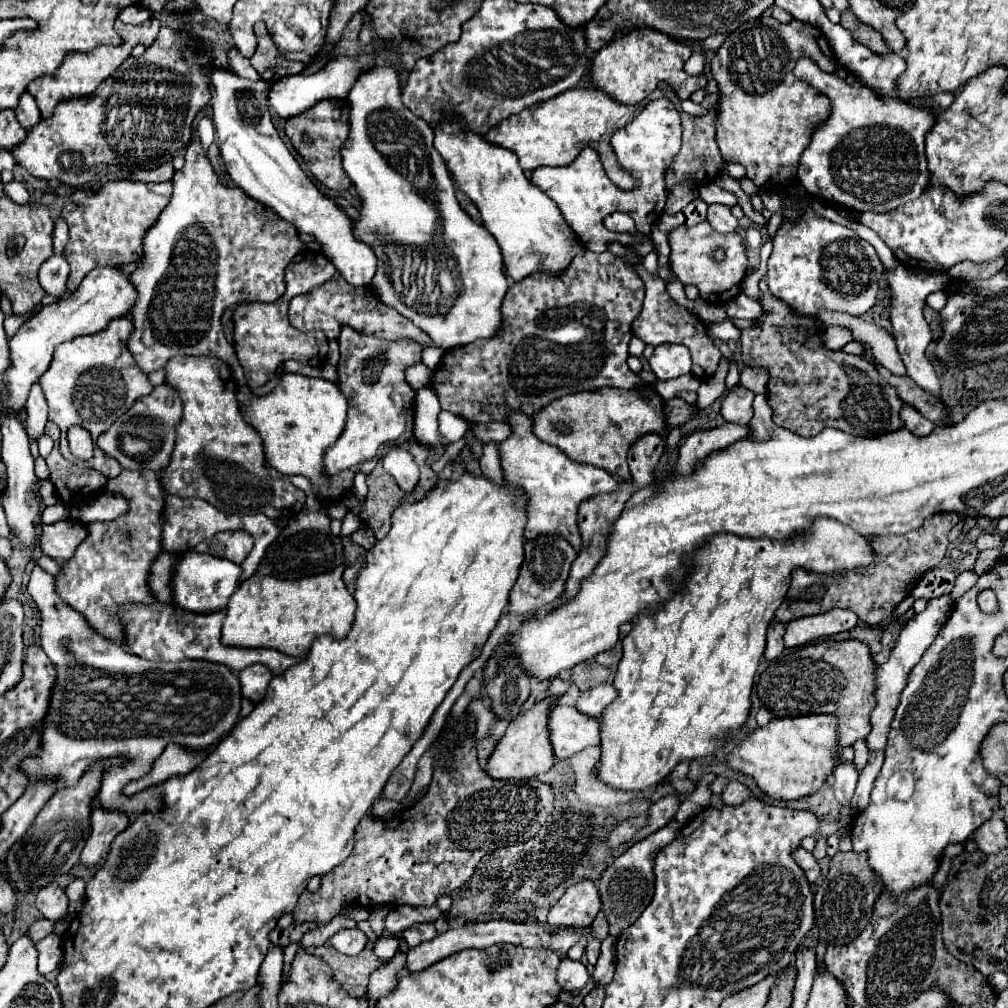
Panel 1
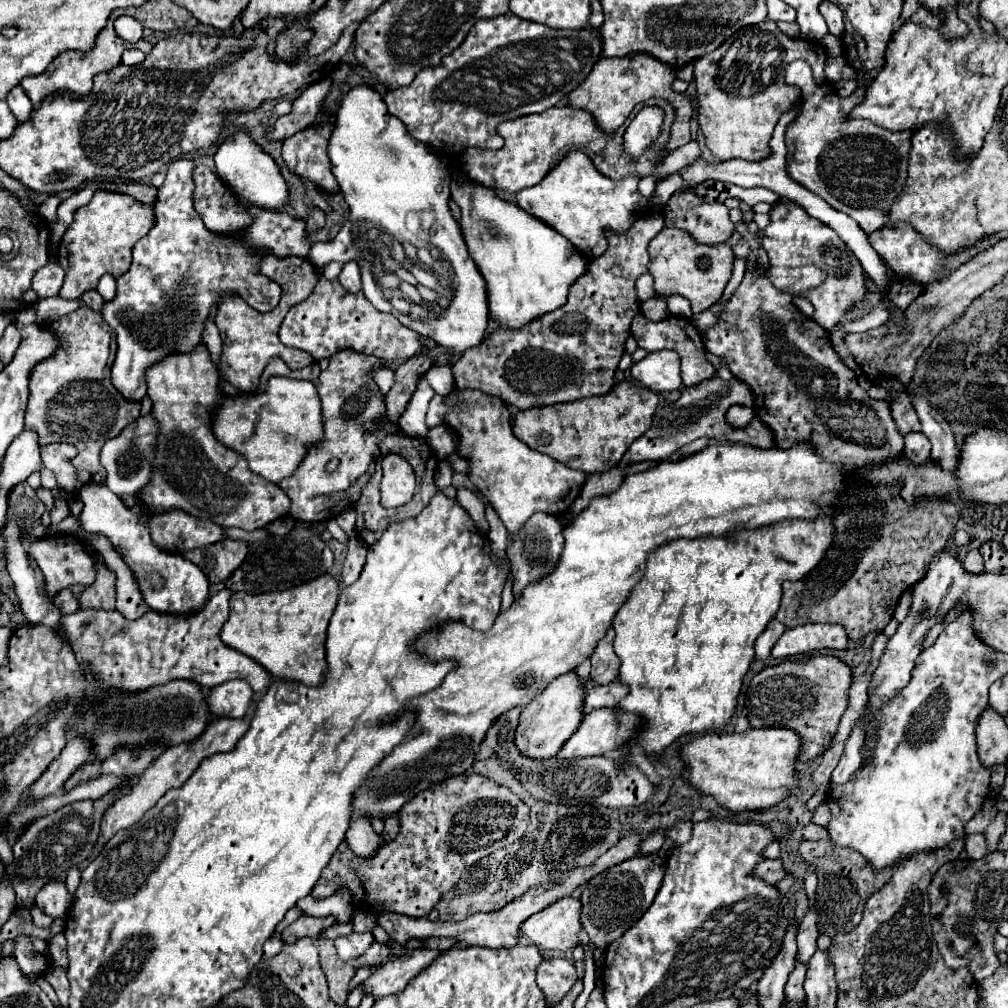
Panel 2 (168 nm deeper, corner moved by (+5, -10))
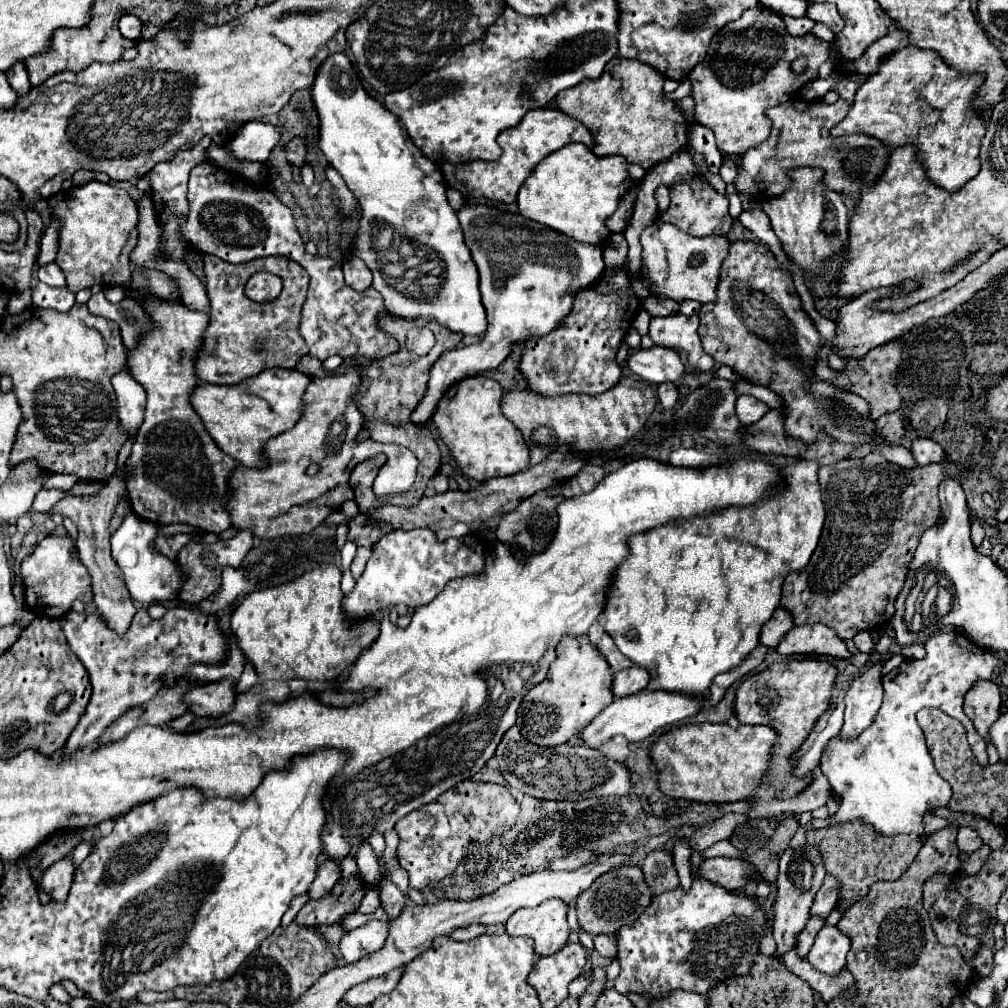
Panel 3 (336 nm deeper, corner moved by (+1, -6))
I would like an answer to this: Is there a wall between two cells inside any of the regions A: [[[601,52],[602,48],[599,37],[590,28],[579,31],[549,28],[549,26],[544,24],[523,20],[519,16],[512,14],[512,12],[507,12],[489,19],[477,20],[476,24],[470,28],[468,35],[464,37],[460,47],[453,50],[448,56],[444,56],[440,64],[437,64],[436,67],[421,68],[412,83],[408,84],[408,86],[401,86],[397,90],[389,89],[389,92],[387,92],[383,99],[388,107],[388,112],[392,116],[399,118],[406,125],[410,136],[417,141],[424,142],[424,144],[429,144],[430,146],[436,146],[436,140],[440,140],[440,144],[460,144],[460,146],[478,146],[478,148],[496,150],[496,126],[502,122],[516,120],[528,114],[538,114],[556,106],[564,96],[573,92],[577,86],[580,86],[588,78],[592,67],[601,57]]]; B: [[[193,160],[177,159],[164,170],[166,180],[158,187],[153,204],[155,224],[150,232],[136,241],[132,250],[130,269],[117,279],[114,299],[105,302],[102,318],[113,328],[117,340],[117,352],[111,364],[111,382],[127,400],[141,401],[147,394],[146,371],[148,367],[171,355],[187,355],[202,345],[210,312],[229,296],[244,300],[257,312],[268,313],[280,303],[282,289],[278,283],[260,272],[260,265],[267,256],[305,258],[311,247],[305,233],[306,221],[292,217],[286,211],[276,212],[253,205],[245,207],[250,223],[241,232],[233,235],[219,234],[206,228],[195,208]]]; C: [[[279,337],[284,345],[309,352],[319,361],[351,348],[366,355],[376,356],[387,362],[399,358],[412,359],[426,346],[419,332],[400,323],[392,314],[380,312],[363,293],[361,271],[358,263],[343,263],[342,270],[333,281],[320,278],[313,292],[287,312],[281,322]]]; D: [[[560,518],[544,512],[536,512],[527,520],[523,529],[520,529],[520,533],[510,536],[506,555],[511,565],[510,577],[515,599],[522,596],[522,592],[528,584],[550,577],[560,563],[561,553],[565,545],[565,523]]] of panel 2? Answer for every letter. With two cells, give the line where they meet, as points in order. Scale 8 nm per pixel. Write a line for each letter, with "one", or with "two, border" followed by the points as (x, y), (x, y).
A: one
B: one
C: two, border (337, 278), (347, 291), (362, 291)
D: one

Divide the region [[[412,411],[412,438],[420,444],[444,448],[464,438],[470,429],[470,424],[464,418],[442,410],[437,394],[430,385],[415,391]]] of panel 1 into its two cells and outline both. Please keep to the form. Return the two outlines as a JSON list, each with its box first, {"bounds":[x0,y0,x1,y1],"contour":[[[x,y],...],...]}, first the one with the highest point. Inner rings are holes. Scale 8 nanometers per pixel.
[{"bounds":[412,385,442,447],"contour":[[[430,385],[423,386],[415,391],[412,405],[414,428],[413,439],[420,444],[430,447],[440,446],[440,434],[438,431],[438,416],[442,412],[437,394]]]},{"bounds":[438,410,470,448],"contour":[[[442,410],[438,416],[438,431],[440,434],[441,448],[464,438],[468,429],[470,429],[470,424],[468,424],[464,418]]]}]

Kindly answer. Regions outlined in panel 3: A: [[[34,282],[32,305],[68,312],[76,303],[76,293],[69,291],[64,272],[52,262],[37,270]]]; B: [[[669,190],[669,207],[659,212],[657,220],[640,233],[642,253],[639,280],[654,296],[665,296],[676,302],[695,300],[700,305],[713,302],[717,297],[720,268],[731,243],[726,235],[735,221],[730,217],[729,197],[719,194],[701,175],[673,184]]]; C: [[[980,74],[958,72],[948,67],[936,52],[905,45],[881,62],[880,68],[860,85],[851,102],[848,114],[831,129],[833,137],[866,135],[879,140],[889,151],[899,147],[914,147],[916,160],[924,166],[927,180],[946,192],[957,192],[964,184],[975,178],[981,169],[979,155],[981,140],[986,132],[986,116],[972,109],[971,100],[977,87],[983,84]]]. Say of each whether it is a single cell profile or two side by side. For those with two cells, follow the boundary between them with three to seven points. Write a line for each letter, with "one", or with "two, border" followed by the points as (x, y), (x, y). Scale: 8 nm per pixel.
A: two, border (36, 281), (38, 280), (49, 286), (66, 287)
B: two, border (657, 218), (668, 221), (691, 235), (725, 235)
C: one

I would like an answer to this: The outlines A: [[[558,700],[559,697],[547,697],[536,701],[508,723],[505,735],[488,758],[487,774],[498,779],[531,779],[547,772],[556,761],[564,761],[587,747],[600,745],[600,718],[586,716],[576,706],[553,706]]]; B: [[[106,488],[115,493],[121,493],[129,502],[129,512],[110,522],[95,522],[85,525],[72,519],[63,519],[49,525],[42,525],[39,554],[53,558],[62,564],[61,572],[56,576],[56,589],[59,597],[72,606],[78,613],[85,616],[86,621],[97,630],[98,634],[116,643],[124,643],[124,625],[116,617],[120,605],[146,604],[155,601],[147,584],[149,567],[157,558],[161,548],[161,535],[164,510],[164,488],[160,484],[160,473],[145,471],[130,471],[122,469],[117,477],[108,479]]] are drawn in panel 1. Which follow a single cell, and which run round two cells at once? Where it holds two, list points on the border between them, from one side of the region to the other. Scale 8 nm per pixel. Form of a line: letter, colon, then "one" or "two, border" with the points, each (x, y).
A: two, border (552, 705), (549, 709), (547, 725), (549, 744), (552, 747), (553, 759), (555, 761)
B: two, border (86, 525), (87, 535), (76, 546), (72, 556), (62, 564)

